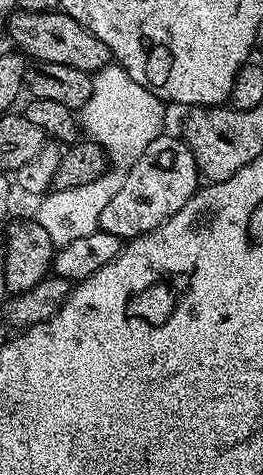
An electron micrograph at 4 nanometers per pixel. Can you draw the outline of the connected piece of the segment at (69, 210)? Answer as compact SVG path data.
M109 64L97 70L92 79L92 95L82 111L82 130L91 141L97 142L103 148L111 168L105 170L104 175L90 184L82 184L78 188L66 188L65 190L53 189L43 195L34 211L34 217L46 233L50 235L53 247L59 248L71 244L81 236L90 236L100 224L100 213L110 204L110 196L115 196L122 188L122 180L126 180L128 167L136 163L136 158L146 152L146 148L159 134L165 133L164 126L165 103L158 96L154 96L138 80L130 80L130 76L118 64Z

